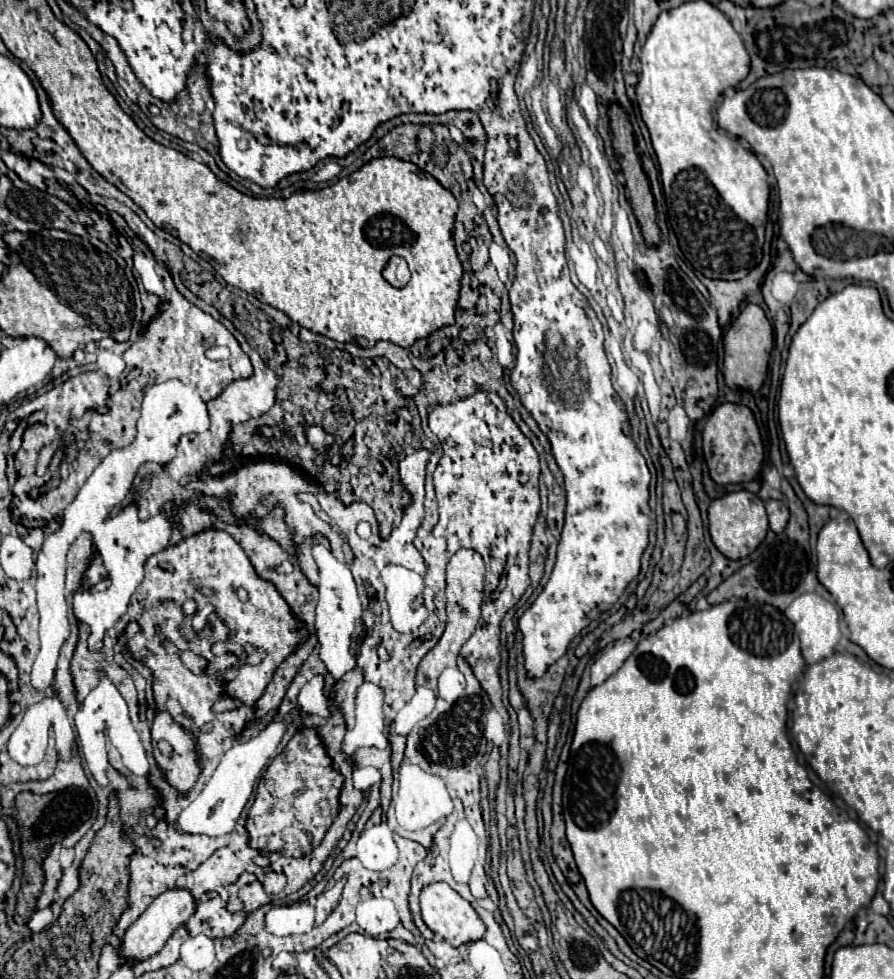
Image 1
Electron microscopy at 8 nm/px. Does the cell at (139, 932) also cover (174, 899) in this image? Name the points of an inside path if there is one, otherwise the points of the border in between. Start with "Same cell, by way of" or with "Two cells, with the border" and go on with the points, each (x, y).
Same cell, by way of (158, 917)

